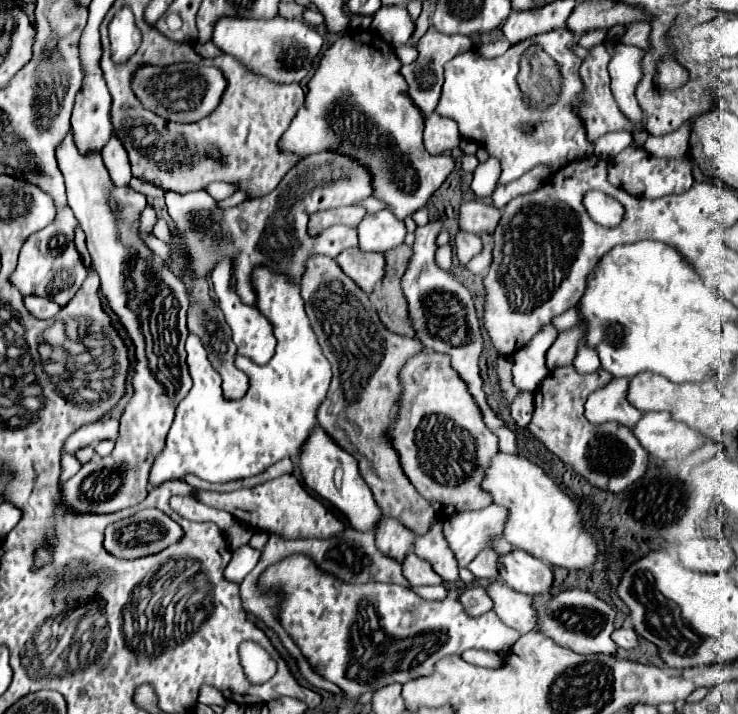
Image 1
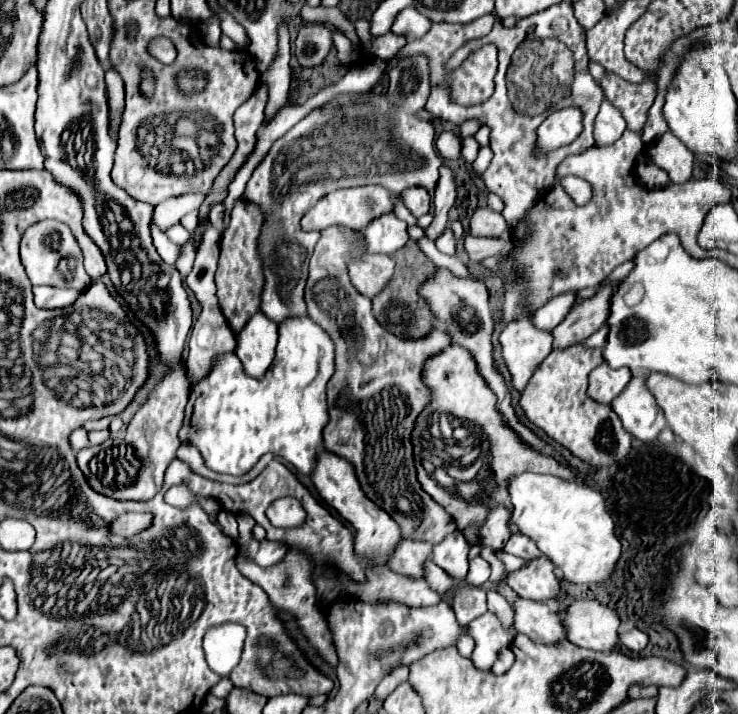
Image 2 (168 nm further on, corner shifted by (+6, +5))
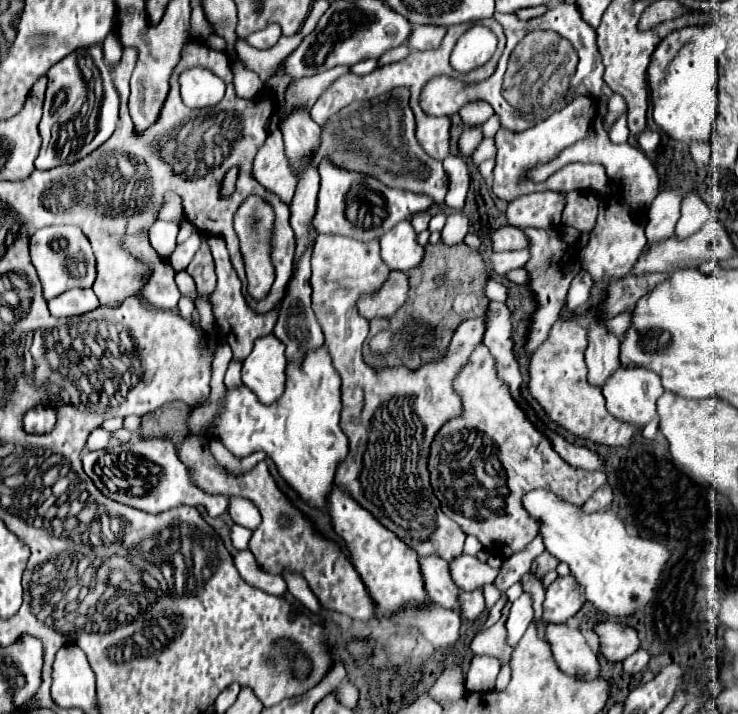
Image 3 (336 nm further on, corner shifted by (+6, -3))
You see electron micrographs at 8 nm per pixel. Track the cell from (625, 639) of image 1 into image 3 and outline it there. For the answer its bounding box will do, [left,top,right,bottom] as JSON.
[623,649,649,675]

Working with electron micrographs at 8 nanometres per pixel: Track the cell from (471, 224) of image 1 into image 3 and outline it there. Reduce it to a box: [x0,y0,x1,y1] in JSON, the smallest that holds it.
[491,225,527,251]

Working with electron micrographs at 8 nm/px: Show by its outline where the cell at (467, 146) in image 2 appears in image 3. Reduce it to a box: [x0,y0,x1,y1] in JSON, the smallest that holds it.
[471,139,495,165]

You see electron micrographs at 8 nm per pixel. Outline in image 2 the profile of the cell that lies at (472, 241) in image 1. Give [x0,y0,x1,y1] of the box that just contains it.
[465,235,505,263]

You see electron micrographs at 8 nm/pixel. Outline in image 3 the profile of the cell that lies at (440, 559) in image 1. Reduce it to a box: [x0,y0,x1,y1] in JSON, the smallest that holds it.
[449,555,499,591]

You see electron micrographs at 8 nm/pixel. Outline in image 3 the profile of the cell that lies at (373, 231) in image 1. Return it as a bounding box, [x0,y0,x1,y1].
[381,221,423,271]

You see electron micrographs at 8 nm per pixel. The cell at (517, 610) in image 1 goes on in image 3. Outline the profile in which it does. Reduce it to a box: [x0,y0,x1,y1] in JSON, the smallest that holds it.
[545,623,599,677]

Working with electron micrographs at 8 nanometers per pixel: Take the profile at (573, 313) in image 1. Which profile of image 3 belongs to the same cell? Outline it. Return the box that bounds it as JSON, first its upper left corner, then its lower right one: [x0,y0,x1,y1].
[645,191,679,243]

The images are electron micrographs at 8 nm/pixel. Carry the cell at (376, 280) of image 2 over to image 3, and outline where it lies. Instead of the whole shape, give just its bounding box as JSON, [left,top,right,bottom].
[357,271,407,319]

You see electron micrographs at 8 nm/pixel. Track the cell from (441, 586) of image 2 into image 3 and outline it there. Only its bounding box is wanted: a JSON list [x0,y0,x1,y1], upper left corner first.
[457,589,485,621]

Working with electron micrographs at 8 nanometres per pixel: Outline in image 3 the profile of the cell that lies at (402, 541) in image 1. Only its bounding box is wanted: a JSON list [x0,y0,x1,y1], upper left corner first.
[419,555,459,611]

